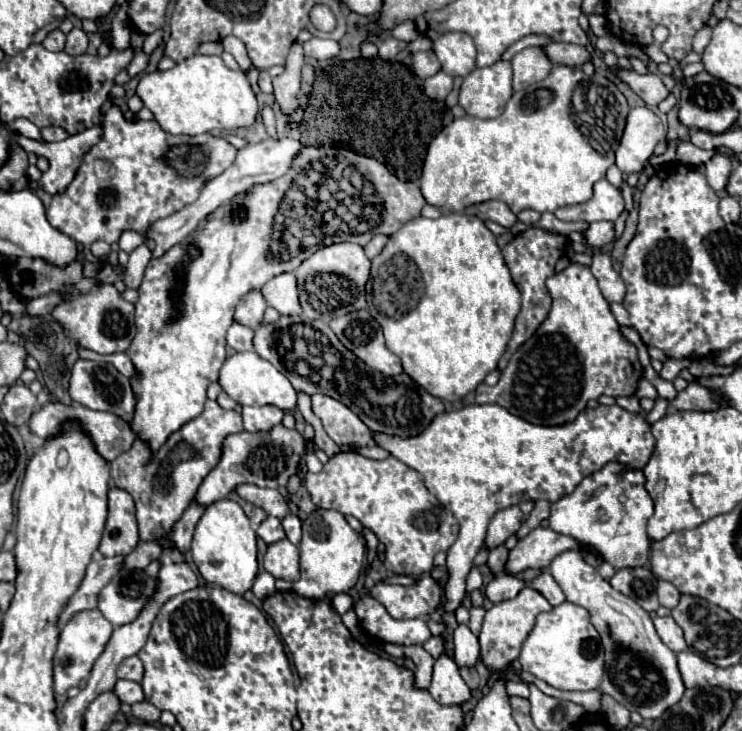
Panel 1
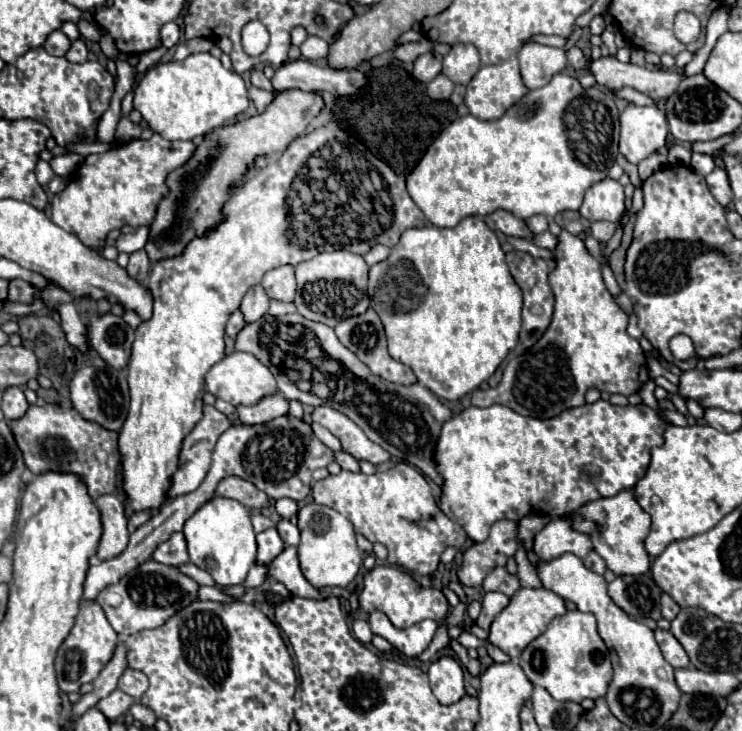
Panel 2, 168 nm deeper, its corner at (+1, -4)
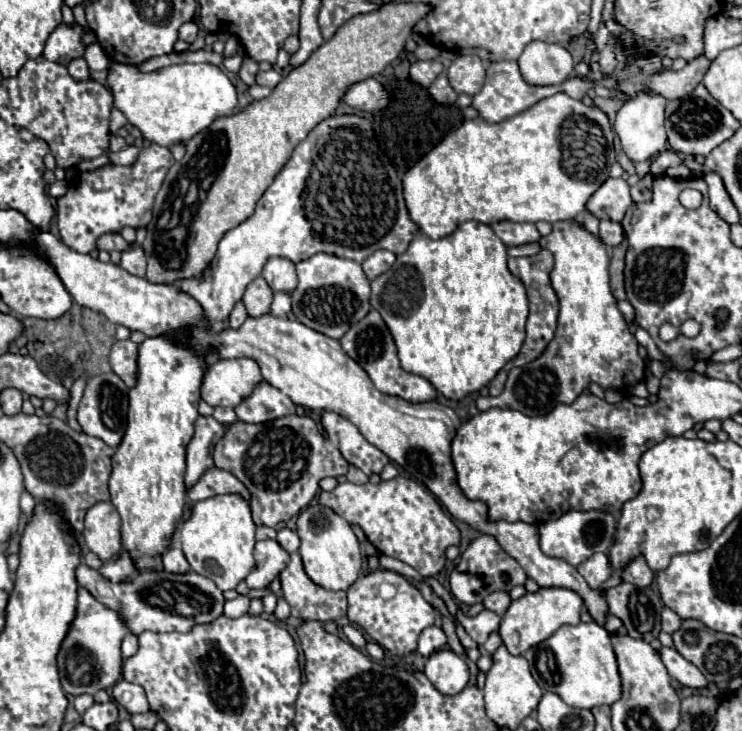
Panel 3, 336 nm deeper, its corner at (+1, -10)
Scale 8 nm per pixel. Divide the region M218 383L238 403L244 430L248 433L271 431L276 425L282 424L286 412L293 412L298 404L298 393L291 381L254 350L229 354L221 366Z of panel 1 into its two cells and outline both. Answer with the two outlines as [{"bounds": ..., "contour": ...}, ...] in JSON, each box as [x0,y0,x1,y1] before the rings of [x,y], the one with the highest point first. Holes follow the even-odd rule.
[{"bounds":[218,350,298,412],"contour":[[[254,350],[229,354],[221,366],[218,383],[239,407],[273,405],[281,411],[293,412],[298,404],[298,393],[291,381]]]},{"bounds":[242,405,286,433],"contour":[[[273,405],[242,406],[244,430],[248,433],[269,432],[276,425],[282,424],[286,412]]]}]

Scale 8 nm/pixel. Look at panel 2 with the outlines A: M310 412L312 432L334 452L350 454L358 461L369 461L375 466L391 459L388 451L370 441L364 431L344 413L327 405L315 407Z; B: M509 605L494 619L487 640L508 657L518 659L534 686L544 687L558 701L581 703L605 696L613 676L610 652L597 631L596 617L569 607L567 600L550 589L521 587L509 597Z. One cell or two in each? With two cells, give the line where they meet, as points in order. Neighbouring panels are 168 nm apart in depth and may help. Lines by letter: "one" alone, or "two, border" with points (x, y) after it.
A: two, border (310, 421), (317, 421), (327, 428), (339, 440), (341, 452)
B: two, border (570, 608), (564, 614), (556, 616), (521, 651), (518, 658)

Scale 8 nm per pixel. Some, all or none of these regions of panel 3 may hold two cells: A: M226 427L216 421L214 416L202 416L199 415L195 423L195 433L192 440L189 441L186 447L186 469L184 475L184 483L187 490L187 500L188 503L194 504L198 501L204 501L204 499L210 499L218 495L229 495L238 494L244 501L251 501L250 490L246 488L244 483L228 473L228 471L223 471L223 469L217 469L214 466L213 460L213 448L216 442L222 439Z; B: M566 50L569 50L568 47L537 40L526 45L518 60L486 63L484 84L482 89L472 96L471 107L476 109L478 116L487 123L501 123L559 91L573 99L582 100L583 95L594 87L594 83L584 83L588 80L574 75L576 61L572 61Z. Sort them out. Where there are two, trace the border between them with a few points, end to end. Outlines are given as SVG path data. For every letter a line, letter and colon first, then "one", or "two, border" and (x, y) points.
A: two, border (215, 466), (206, 470), (187, 490)
B: two, border (517, 60), (519, 73), (529, 84), (559, 84), (573, 75)

